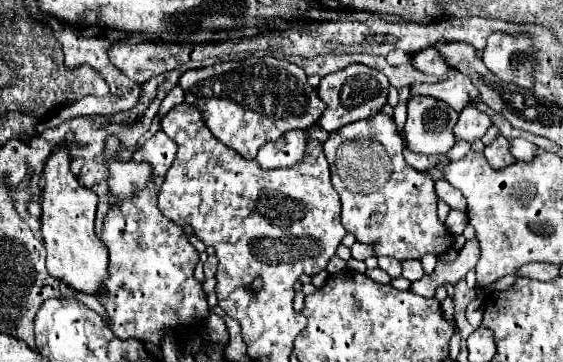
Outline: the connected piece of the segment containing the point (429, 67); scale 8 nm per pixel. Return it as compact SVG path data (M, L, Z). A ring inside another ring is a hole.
M425 48L425 50L415 52L411 56L411 64L419 72L429 74L429 76L437 76L437 78L445 78L449 72L449 66L441 60L441 56L437 56L435 48Z

